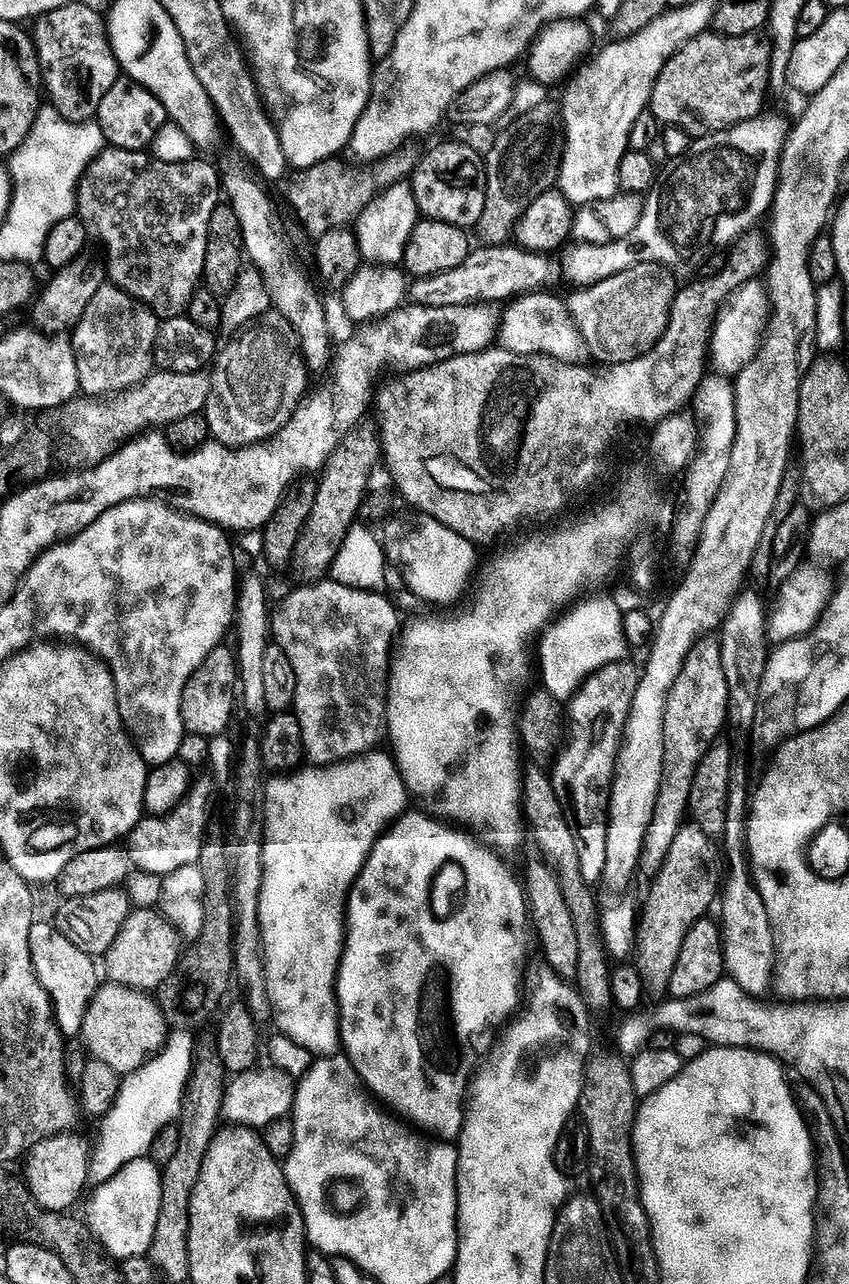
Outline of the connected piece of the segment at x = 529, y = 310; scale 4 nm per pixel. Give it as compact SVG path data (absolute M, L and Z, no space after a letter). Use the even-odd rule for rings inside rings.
M531 292L511 301L501 313L497 339L499 345L523 356L543 355L555 360L573 361L582 352L580 332L573 323L567 303L552 294Z

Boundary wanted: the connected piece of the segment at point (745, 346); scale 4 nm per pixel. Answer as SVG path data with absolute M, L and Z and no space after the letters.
M753 280L741 285L720 308L710 333L710 364L711 367L716 367L714 372L717 377L736 378L743 368L755 358L770 313L765 292L765 285Z

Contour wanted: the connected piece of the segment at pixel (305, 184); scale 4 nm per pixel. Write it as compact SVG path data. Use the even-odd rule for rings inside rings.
M411 148L400 149L398 153L379 161L374 167L358 168L358 171L352 171L336 156L327 157L313 167L295 171L288 186L288 200L305 230L313 239L319 240L332 229L353 225L380 192L395 182L411 177L415 172L420 152Z

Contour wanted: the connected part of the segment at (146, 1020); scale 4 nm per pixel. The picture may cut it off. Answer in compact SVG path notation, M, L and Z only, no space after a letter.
M105 983L97 991L84 1019L82 1043L87 1055L91 1059L106 1062L110 1070L129 1074L163 1051L170 1028L163 1010L151 998L144 990L136 991L126 985Z

